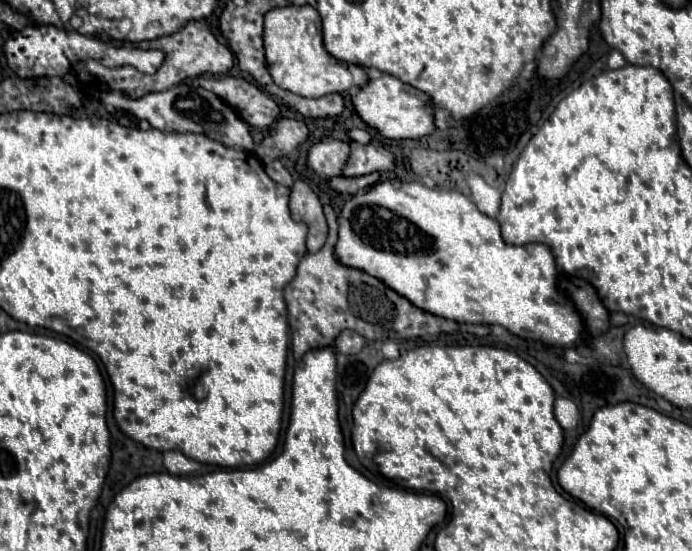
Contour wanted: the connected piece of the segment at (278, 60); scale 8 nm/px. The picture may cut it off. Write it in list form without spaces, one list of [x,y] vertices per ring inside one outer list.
[[[313,6],[273,8],[265,14],[265,56],[273,82],[293,94],[305,98],[321,98],[363,88],[369,82],[367,70],[333,58],[321,38],[321,16]]]

